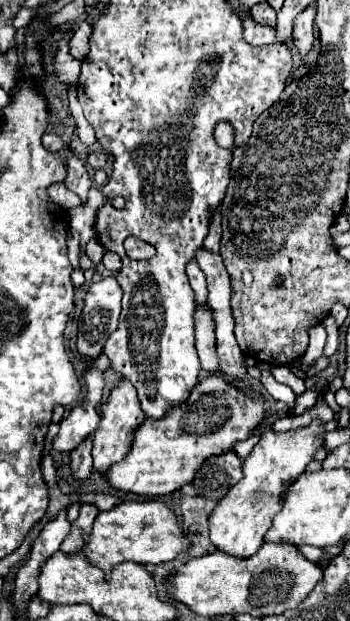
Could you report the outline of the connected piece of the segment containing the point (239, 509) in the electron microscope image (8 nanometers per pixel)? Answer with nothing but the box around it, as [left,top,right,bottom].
[208,420,324,560]

